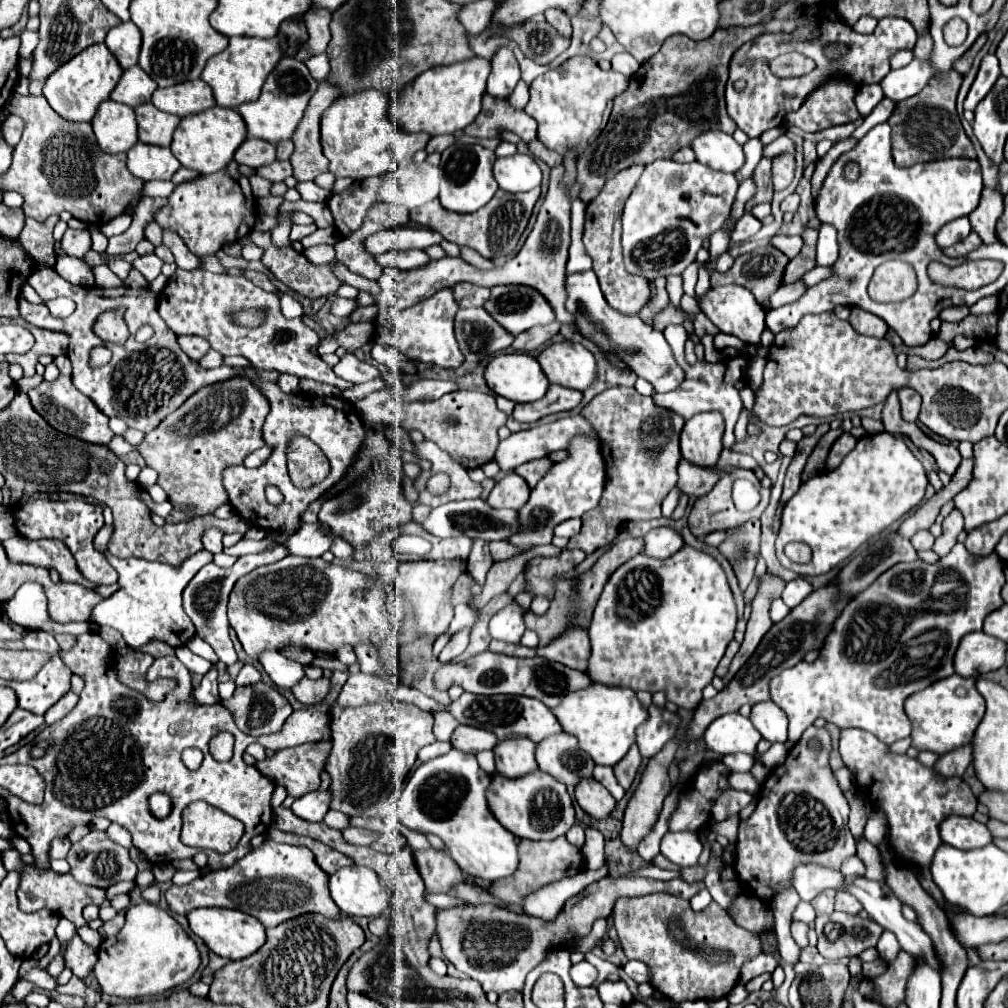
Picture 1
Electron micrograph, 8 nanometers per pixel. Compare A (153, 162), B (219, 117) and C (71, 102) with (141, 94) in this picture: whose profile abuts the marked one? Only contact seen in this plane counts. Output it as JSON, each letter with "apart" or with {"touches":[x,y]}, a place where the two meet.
{"A":"apart","B":"apart","C":{"touches":[115,85]}}

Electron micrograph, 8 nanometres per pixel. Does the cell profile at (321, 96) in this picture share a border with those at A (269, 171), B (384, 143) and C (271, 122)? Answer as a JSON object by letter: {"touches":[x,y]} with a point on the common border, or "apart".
{"A":{"touches":[292,168]},"B":{"touches":[319,133]},"C":{"touches":[305,110]}}

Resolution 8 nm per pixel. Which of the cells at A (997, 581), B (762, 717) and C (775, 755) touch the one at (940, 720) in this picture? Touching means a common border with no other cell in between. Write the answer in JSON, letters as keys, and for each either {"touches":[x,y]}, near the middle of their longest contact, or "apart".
{"A":{"touches":[915,693]},"B":"apart","C":"apart"}

